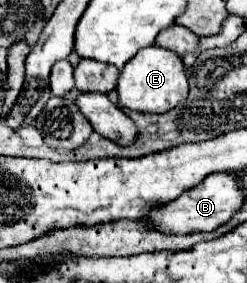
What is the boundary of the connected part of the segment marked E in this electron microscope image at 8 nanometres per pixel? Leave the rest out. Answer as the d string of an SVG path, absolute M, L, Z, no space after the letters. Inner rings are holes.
M157 45L141 49L141 53L137 53L123 67L119 83L117 83L117 93L119 93L119 105L127 109L135 109L143 113L165 113L173 109L189 93L189 83L187 83L181 57Z

